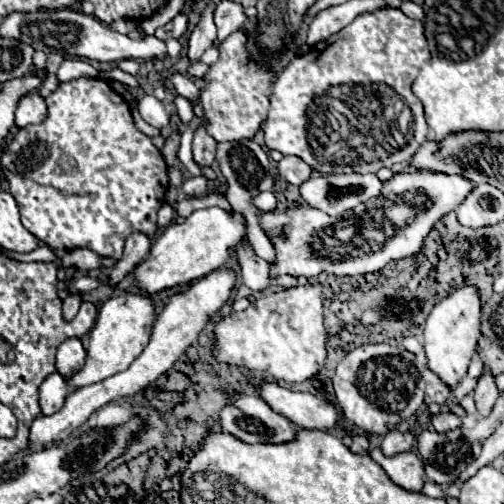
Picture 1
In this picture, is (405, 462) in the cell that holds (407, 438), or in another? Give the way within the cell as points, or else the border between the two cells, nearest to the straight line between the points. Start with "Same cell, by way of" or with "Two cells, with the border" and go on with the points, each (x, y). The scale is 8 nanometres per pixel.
Two cells, with the border (379, 447), (382, 450), (382, 453), (387, 456), (399, 455), (400, 453), (405, 453), (406, 451), (414, 450)

